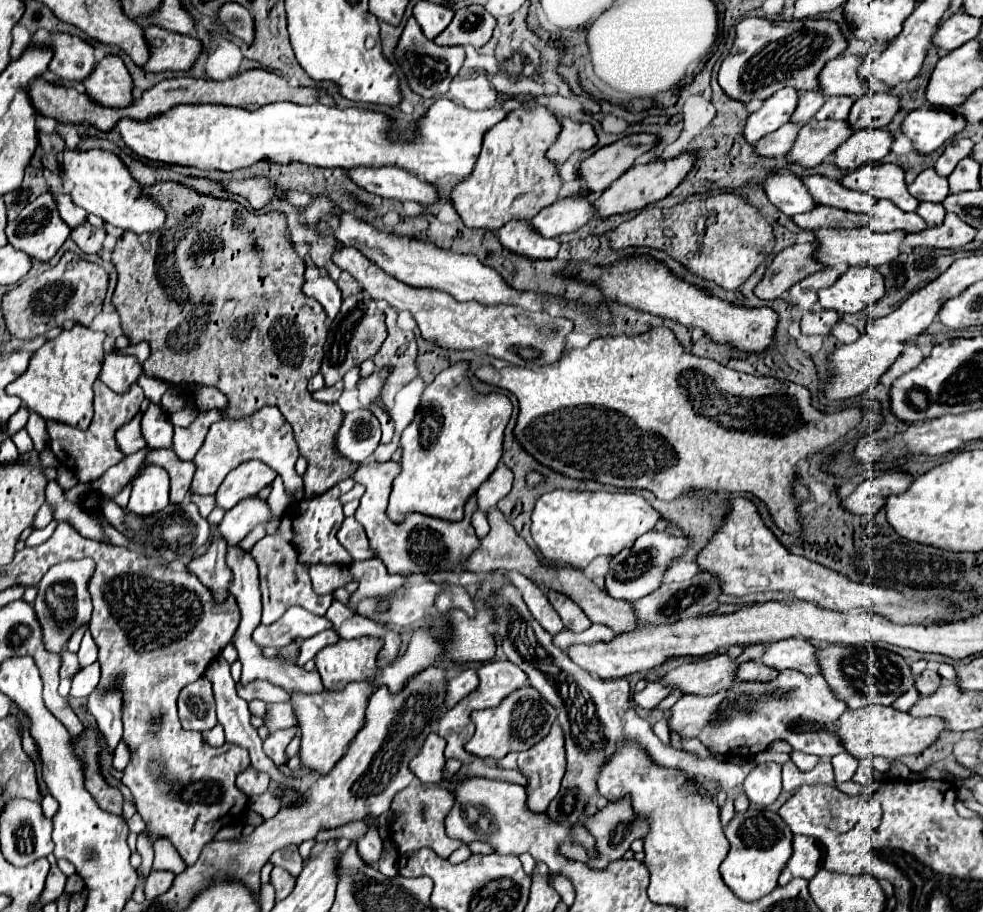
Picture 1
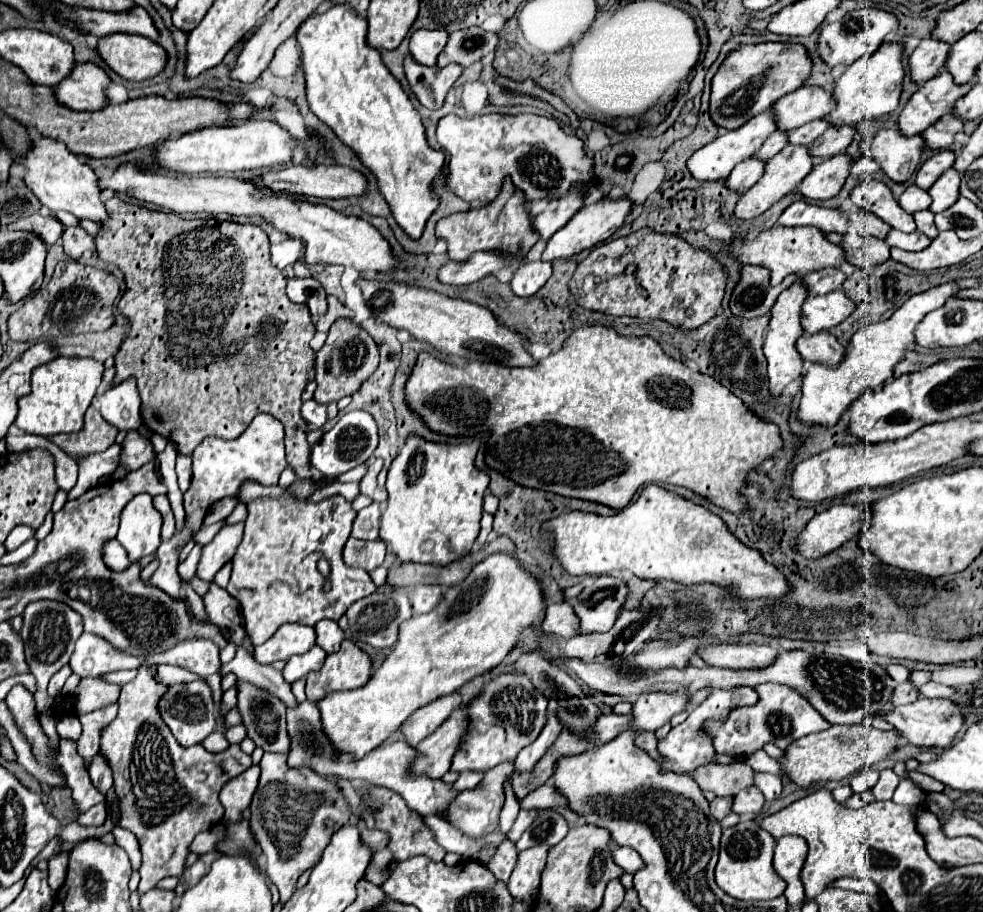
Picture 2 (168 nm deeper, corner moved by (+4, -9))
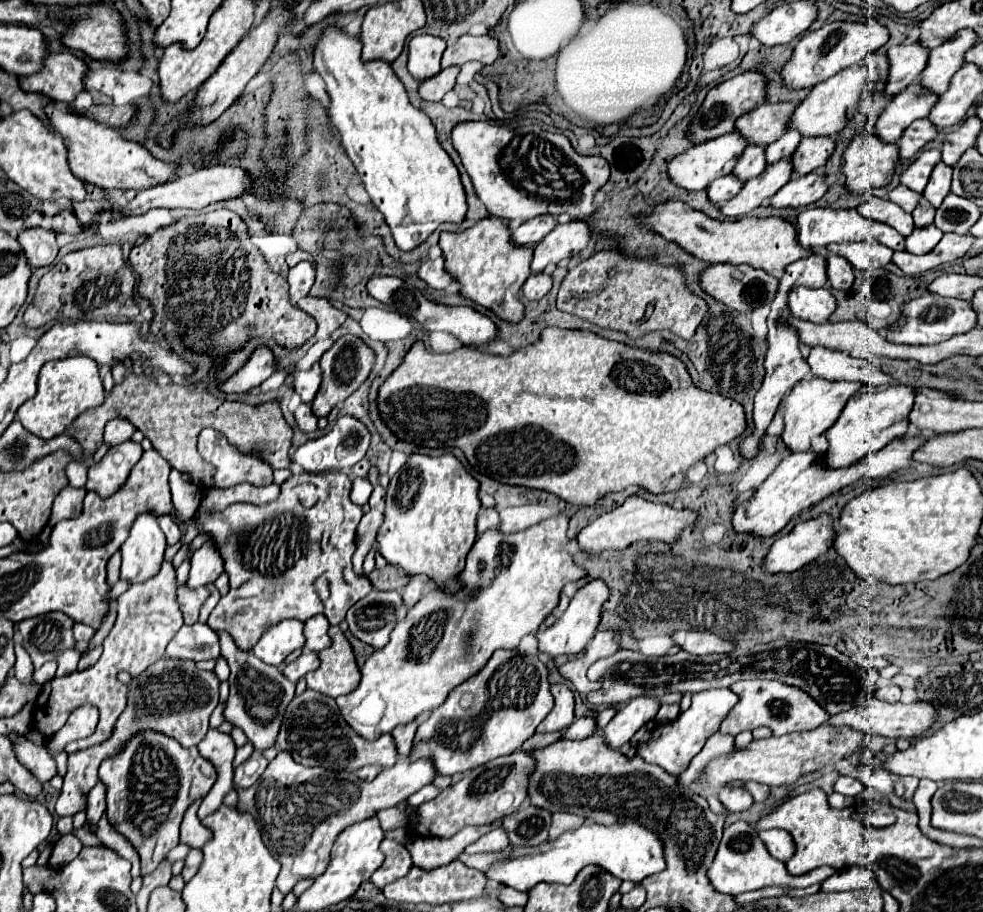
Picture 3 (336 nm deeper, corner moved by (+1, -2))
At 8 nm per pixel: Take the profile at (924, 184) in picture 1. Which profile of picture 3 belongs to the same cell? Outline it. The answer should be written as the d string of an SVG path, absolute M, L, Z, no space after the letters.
M899 185L899 187L895 187L893 191L889 191L887 199L891 199L893 203L897 203L903 211L911 213L911 211L917 207L917 203L919 203L921 193L911 191L911 189L909 189L909 187L905 187L905 185Z

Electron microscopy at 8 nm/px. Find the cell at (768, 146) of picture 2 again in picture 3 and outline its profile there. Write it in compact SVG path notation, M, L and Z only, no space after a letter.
M747 145L747 149L743 151L737 167L735 167L735 175L739 175L739 179L749 181L753 175L759 175L763 169L767 167L765 161L765 147L759 145Z

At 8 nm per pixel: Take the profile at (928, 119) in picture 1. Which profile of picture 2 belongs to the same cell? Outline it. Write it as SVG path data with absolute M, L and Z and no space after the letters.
M898 128L878 130L874 136L864 138L862 156L874 160L892 182L906 182L924 152L924 142L920 140L920 136L902 136Z

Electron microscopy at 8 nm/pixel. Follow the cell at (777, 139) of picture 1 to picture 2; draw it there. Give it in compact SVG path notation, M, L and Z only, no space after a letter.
M746 158L742 160L726 178L726 186L732 192L744 194L748 188L752 188L756 184L756 180L760 180L760 176L764 174L764 162L756 160L756 158Z

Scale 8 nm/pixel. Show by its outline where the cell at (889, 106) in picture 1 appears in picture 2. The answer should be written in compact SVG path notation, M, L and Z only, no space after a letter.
M842 126L842 128L828 128L820 138L816 138L808 152L812 158L822 160L822 158L832 158L836 154L842 154L850 142L856 136L856 126Z

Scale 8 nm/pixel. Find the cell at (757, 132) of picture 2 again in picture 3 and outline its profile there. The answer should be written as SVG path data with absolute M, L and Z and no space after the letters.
M733 131L729 135L723 135L723 137L715 137L711 141L701 143L701 145L693 145L691 149L677 155L669 163L669 177L673 179L675 185L685 187L689 191L705 189L719 175L727 175L735 169L735 163L739 161L739 155L743 153L745 147L747 147L747 139L743 139L743 135L739 135L739 131Z

